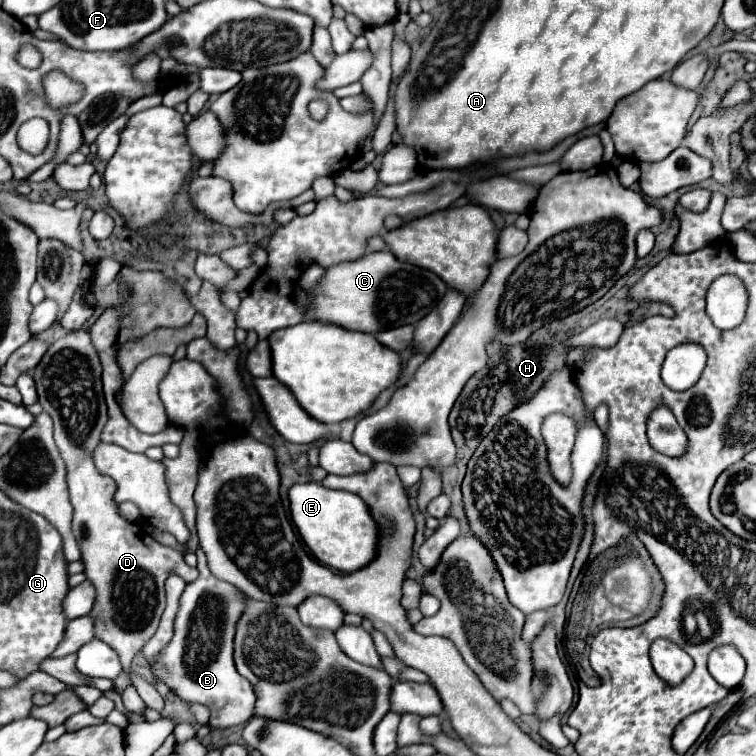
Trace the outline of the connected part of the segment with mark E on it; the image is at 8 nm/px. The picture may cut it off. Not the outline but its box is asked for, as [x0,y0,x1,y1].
[289,481,377,573]

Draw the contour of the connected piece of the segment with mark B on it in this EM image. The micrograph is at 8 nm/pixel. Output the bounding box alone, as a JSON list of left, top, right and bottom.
[149,547,255,729]

